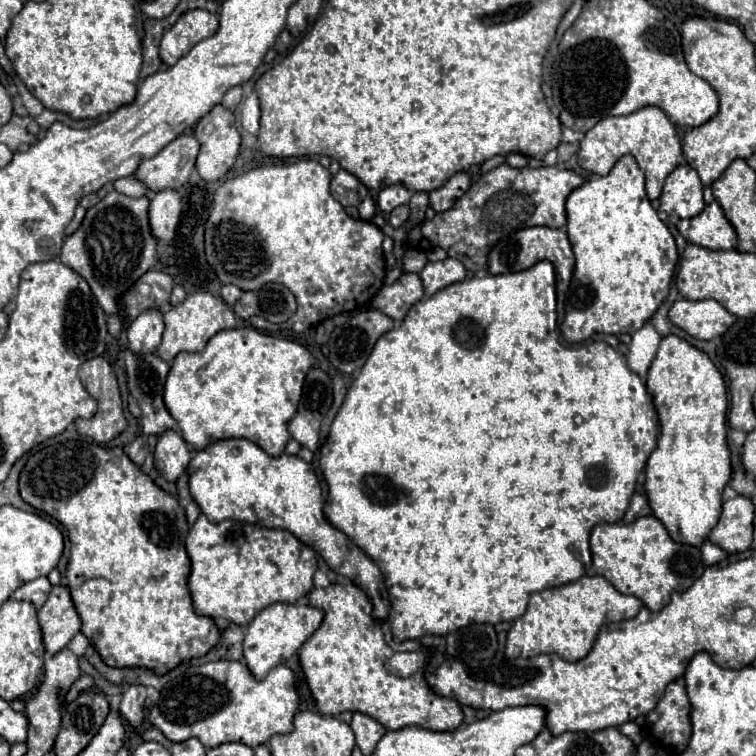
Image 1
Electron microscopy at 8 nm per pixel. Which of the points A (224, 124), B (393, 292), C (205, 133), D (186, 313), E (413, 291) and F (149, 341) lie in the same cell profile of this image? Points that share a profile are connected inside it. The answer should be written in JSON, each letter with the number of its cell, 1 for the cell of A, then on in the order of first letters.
{"A":1,"B":2,"C":1,"D":3,"E":2,"F":4}

